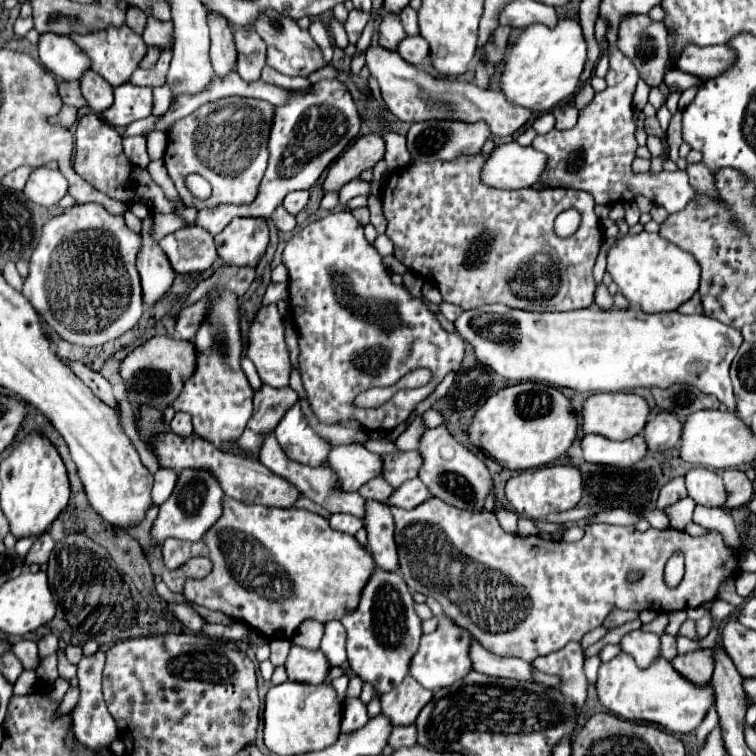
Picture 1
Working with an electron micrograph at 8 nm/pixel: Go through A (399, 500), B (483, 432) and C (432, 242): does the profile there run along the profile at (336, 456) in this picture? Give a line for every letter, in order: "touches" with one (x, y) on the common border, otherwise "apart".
A: apart
B: apart
C: apart

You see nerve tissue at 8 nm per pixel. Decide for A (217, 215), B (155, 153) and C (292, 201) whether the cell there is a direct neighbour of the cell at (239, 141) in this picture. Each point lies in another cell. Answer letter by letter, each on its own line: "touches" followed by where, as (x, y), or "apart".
A: touches (261, 178)
B: touches (166, 145)
C: apart

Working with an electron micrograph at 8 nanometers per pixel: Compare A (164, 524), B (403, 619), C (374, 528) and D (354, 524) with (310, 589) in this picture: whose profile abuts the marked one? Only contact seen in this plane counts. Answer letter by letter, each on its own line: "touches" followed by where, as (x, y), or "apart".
A: touches (204, 535)
B: touches (360, 596)
C: touches (371, 554)
D: touches (339, 531)

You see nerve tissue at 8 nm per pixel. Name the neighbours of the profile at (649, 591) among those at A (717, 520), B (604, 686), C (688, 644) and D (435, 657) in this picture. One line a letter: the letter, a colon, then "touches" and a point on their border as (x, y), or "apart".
A: touches (724, 540)
B: apart
C: apart
D: touches (460, 625)

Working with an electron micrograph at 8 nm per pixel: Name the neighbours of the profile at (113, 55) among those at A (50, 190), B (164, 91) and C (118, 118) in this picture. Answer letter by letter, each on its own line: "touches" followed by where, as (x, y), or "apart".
A: apart
B: apart
C: touches (121, 84)

